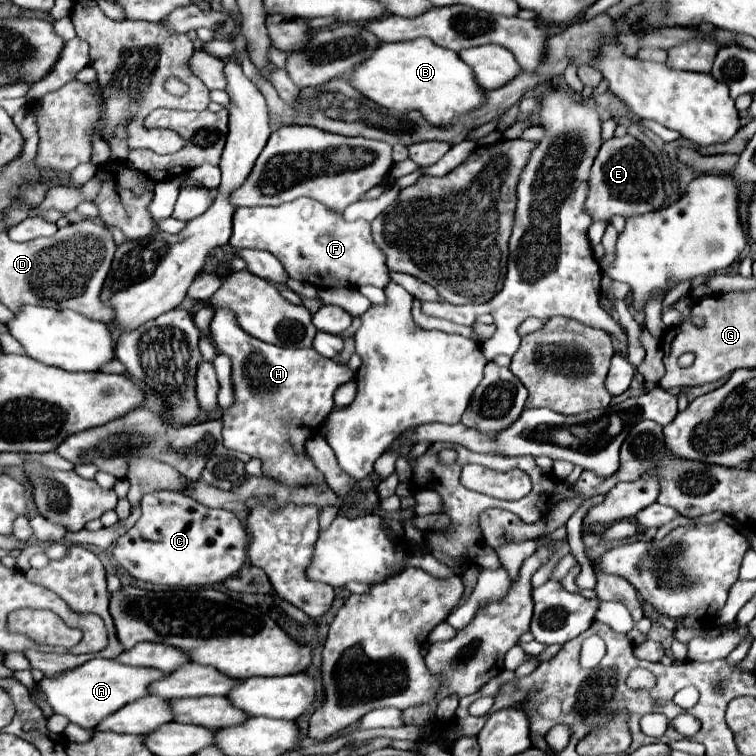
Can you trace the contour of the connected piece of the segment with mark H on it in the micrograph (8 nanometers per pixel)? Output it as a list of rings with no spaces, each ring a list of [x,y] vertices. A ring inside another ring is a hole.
[[[209,299],[209,309],[213,311],[209,335],[219,353],[225,353],[233,361],[233,385],[235,385],[235,403],[233,407],[223,411],[223,443],[227,449],[243,451],[251,457],[259,457],[263,461],[263,475],[273,479],[281,479],[289,485],[305,485],[305,483],[325,483],[323,475],[313,467],[311,459],[305,453],[305,441],[317,435],[323,419],[333,411],[333,391],[355,379],[355,371],[349,365],[341,365],[333,359],[325,359],[317,355],[313,349],[297,349],[297,347],[277,347],[265,341],[251,337],[237,323],[233,311],[217,307]]]

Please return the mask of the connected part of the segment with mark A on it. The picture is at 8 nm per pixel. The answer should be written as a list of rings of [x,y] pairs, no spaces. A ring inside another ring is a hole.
[[[91,659],[71,671],[63,671],[57,675],[43,677],[37,687],[31,691],[31,701],[37,703],[39,695],[45,697],[45,701],[51,705],[53,713],[65,715],[71,723],[77,723],[85,729],[95,729],[95,725],[111,715],[113,711],[121,709],[129,701],[135,701],[139,697],[147,695],[147,685],[155,679],[161,679],[165,673],[157,669],[145,669],[145,667],[127,667],[121,663],[115,663],[111,659]]]

